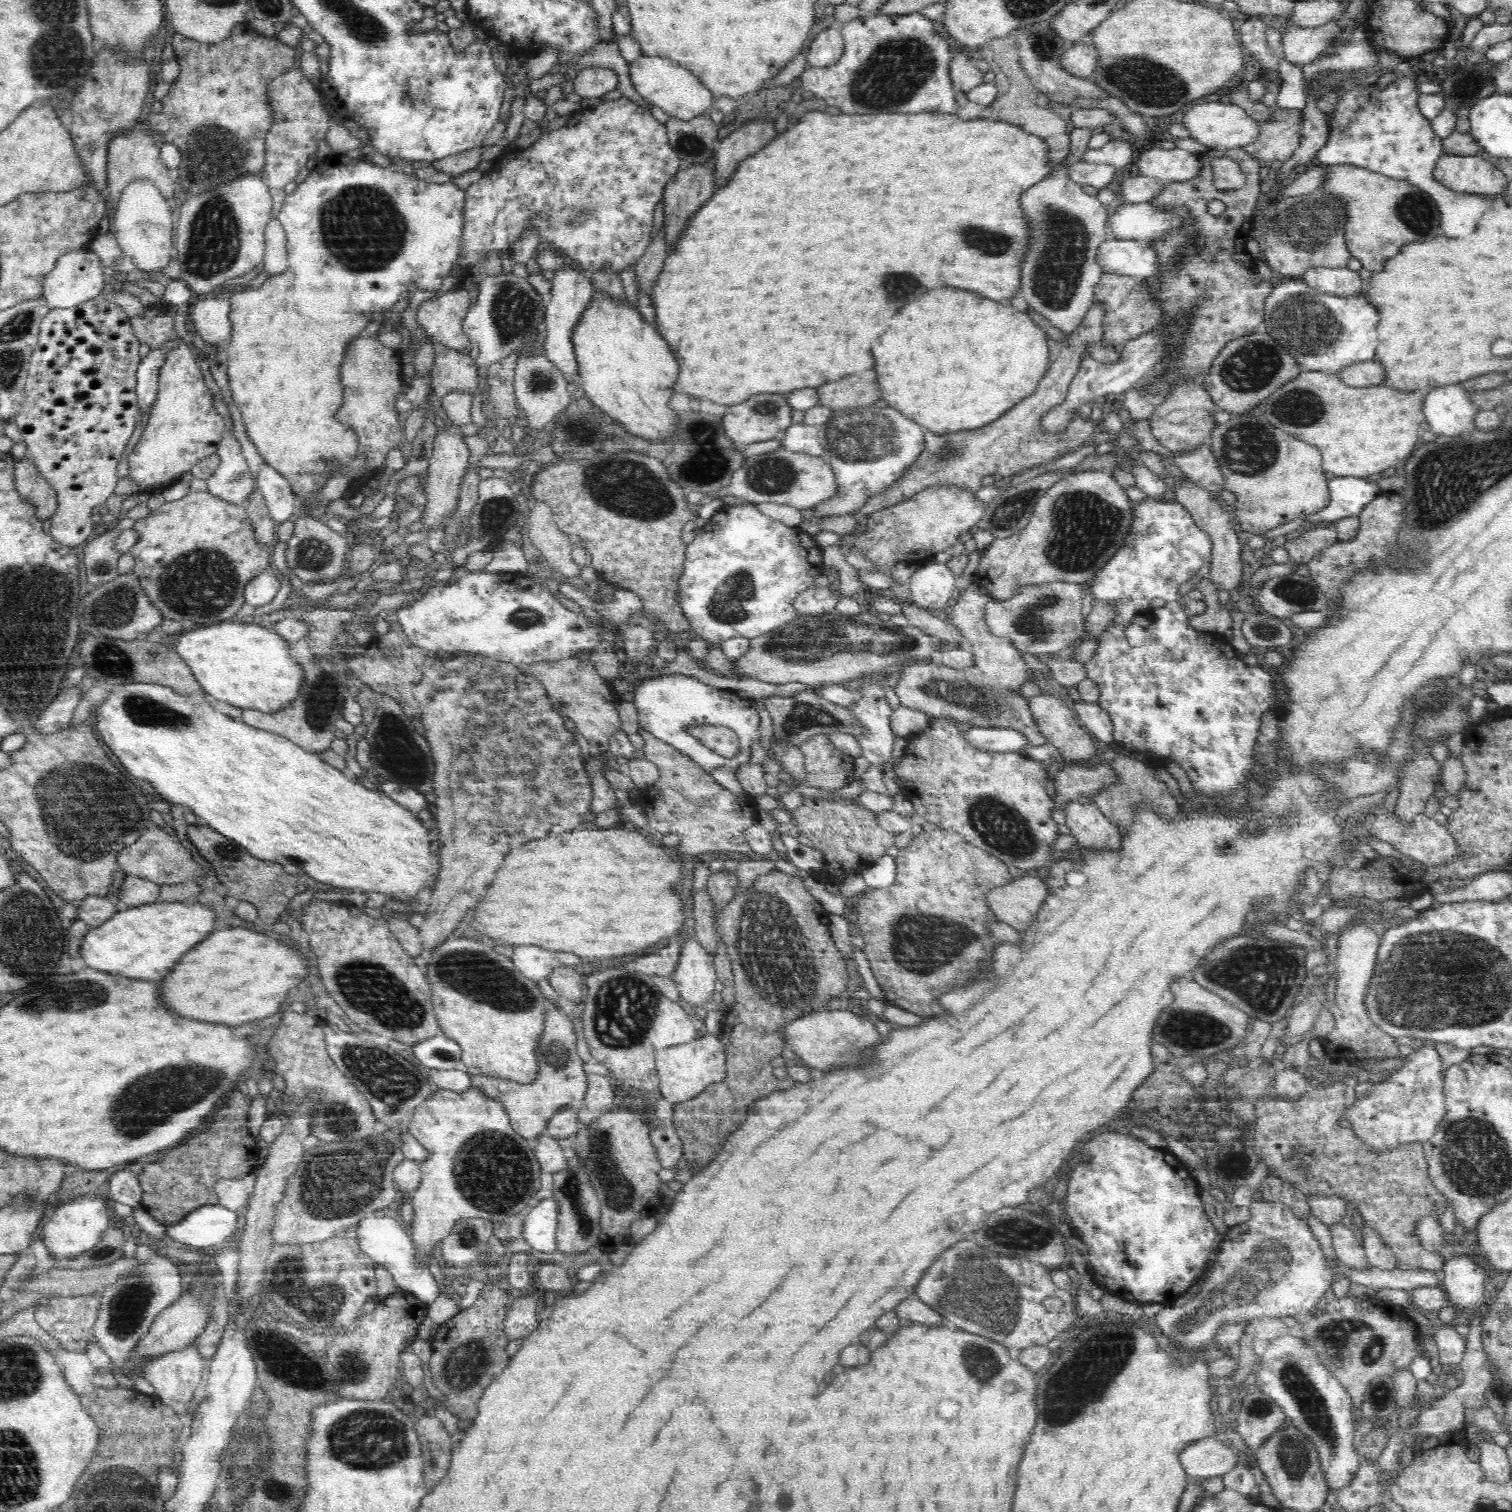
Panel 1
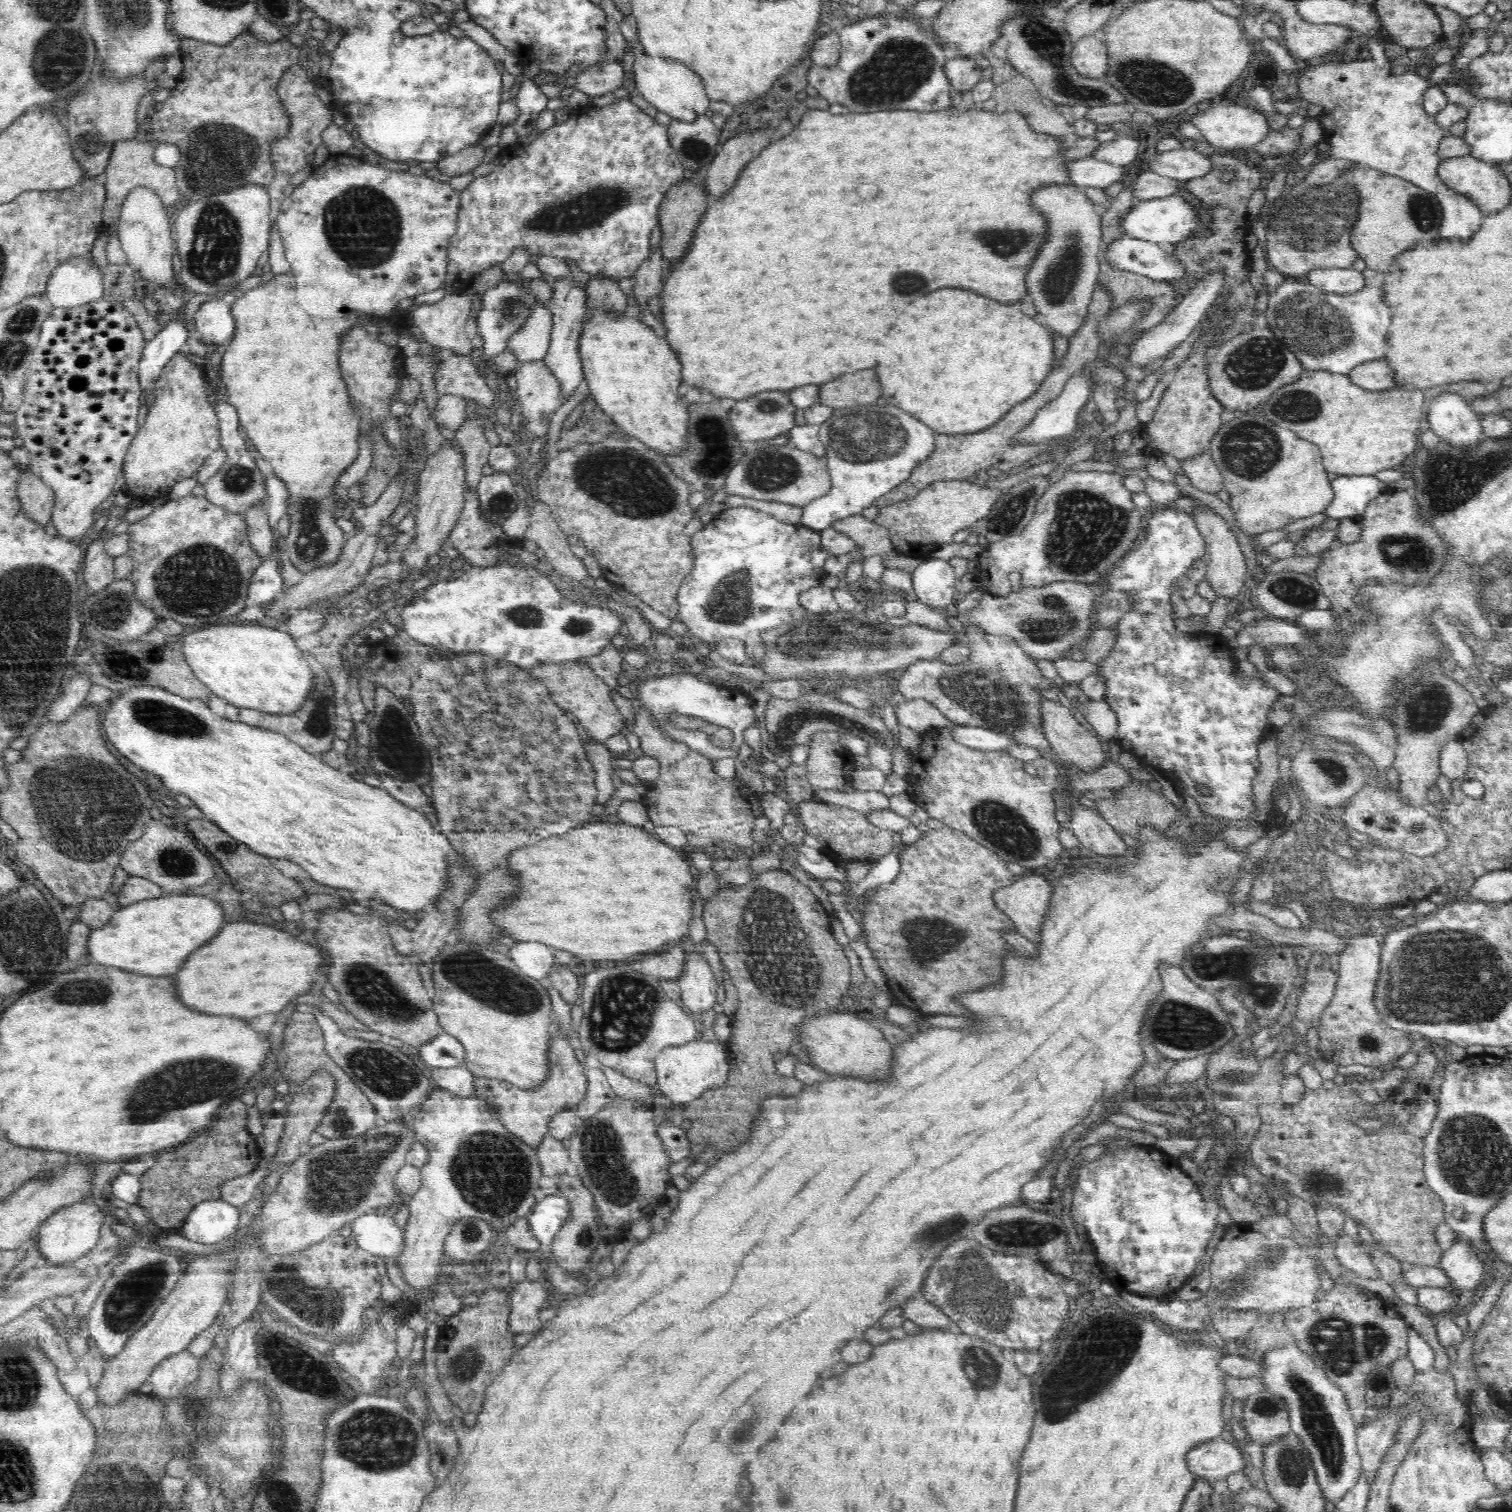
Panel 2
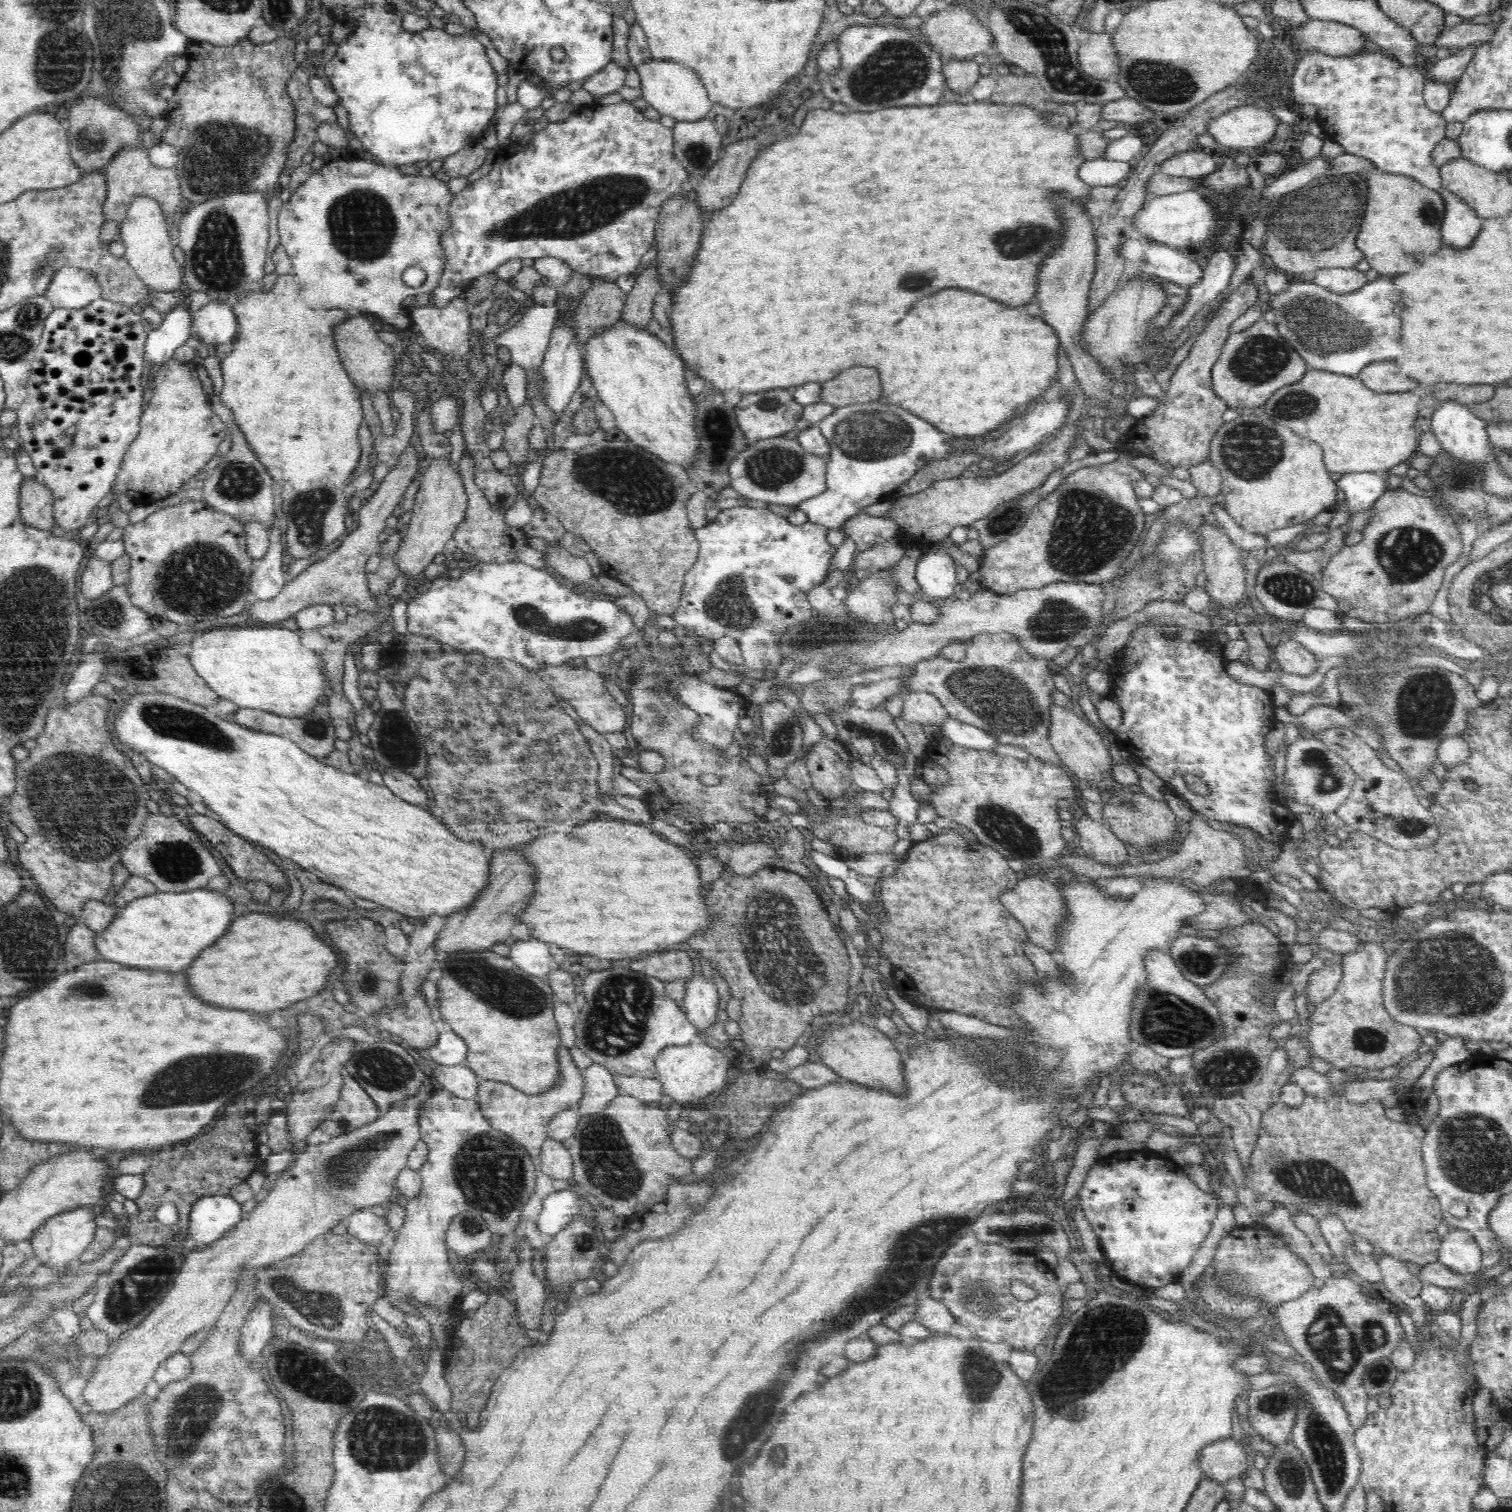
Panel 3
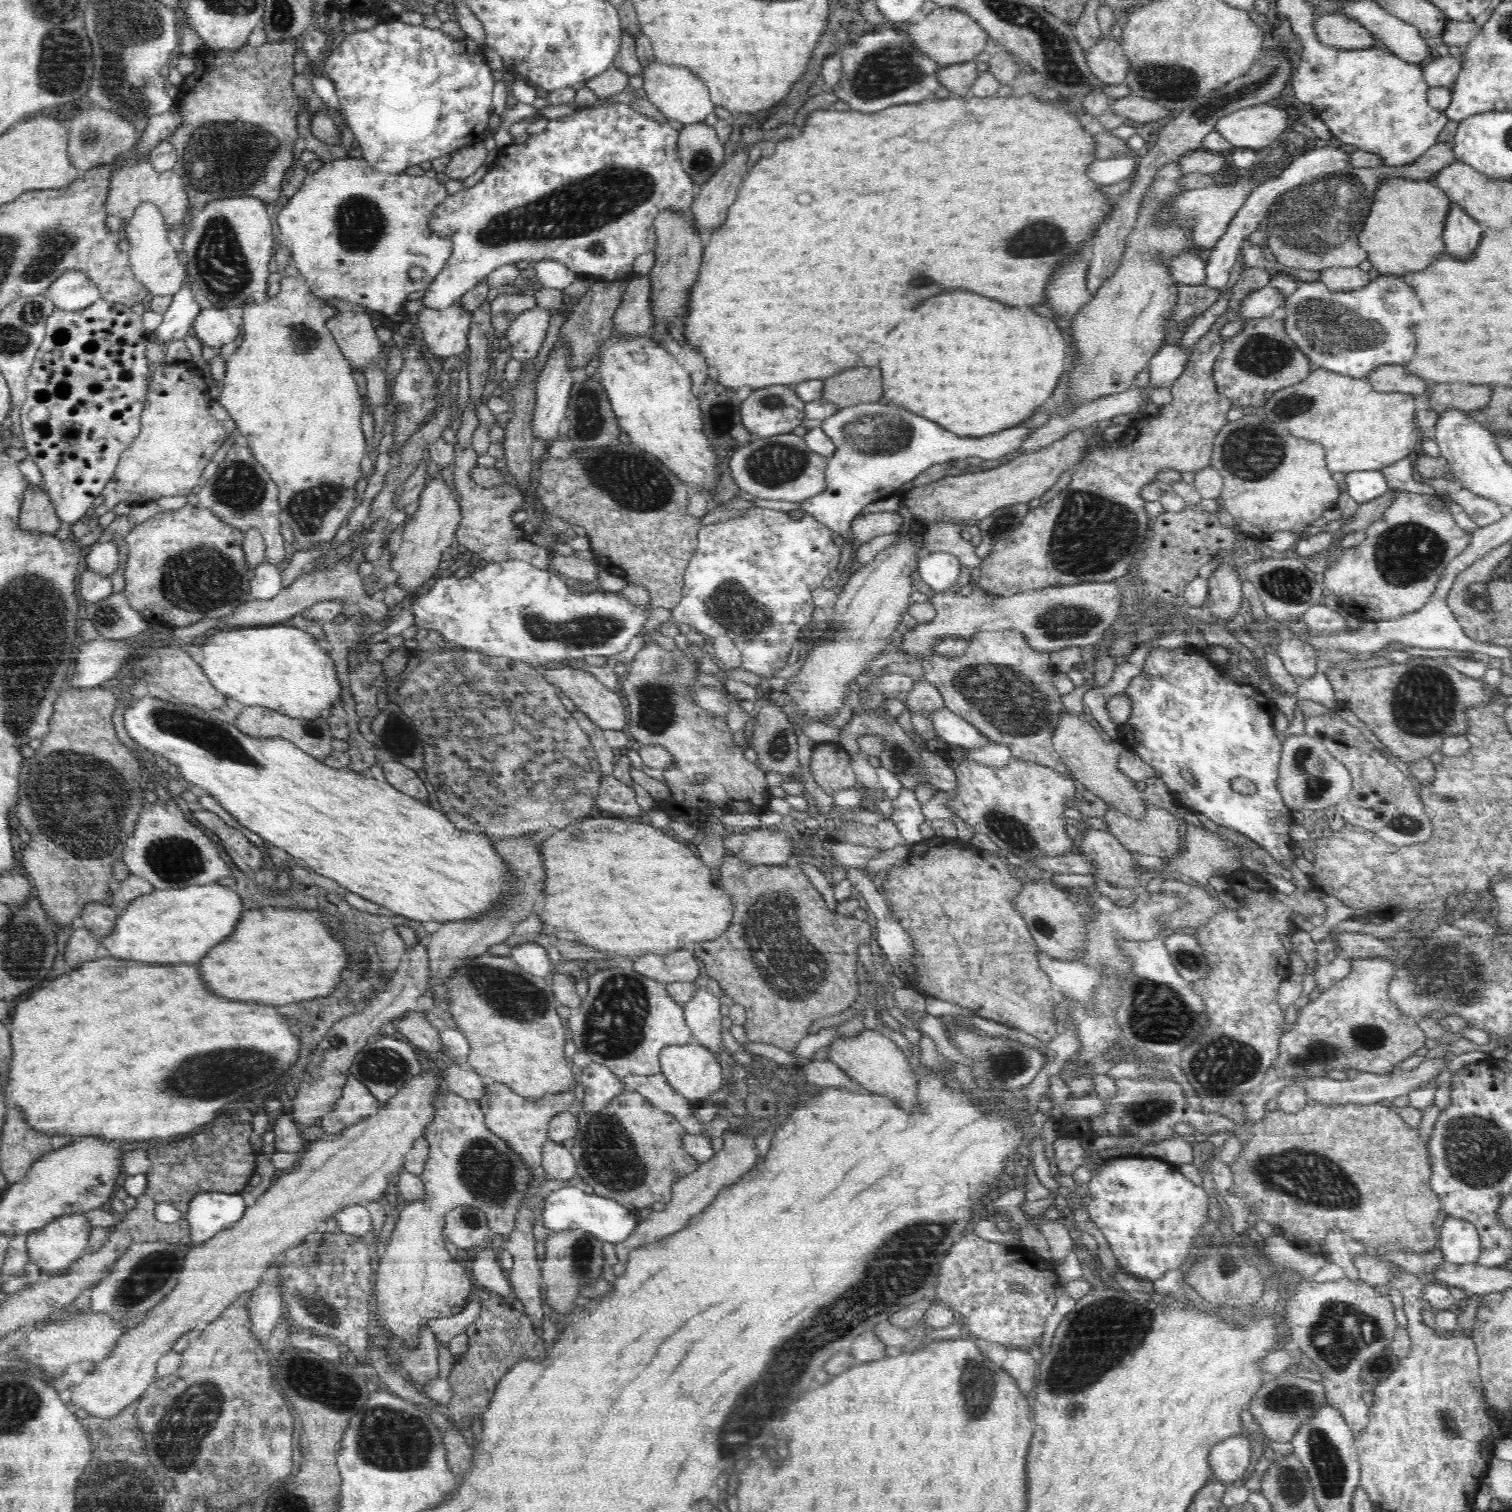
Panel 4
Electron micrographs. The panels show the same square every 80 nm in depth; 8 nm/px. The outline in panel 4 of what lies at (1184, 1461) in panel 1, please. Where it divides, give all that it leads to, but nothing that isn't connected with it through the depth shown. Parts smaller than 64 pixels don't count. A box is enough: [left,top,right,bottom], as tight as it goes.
[1208,1434,1250,1484]

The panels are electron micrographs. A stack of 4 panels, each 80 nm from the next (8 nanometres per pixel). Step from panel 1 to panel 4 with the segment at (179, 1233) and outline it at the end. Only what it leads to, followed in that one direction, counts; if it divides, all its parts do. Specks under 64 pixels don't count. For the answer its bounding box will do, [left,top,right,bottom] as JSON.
[184,1192,247,1245]

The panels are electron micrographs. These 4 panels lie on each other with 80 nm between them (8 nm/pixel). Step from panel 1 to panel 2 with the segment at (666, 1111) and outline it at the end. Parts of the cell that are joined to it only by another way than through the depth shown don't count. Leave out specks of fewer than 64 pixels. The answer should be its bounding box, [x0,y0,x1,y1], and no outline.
[656,1104,692,1162]

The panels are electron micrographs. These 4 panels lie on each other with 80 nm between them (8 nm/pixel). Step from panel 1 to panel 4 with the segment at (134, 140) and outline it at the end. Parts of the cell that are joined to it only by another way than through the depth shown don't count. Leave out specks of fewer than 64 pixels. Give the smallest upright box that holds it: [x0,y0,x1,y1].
[105,156,189,226]

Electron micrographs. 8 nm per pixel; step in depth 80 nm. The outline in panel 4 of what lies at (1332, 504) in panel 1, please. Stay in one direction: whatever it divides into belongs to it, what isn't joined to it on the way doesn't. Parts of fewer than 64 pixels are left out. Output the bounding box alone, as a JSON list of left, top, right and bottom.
[1343,469,1389,504]

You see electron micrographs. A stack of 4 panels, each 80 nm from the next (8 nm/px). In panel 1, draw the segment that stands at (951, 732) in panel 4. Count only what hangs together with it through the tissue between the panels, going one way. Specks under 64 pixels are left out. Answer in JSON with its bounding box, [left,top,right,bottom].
[962,726,1029,753]

